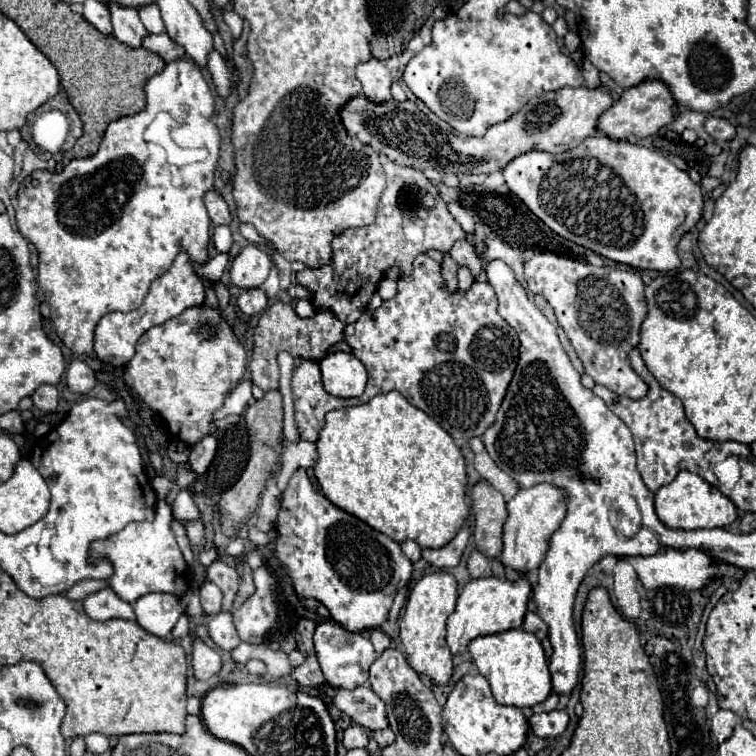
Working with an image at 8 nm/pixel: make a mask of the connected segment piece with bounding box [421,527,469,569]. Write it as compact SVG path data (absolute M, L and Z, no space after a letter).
M463 527L447 545L439 547L439 549L421 549L421 557L437 567L437 569L449 569L449 567L457 567L463 555L463 549L469 541L469 529Z

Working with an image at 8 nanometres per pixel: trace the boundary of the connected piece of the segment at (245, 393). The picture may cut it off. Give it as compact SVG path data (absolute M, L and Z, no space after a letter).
M241 381L241 383L235 387L235 391L227 397L223 409L219 409L219 411L215 413L215 419L219 421L219 419L223 419L225 415L241 413L241 411L249 405L249 401L253 399L253 395L251 395L251 387L253 387L253 381Z

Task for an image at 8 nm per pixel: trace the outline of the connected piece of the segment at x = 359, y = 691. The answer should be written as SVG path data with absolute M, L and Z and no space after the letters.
M323 683L317 689L323 695L327 695L339 711L343 711L347 717L351 717L353 723L361 725L363 729L373 731L373 729L389 727L385 715L385 703L373 693L369 683L359 685L355 689L341 689Z

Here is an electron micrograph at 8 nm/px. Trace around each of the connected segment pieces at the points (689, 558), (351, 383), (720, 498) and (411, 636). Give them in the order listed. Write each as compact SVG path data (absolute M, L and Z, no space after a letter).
M667 549L663 553L657 555L649 555L649 557L625 557L629 563L633 563L641 583L645 589L657 589L663 585L669 587L681 587L685 591L693 591L693 589L701 589L707 581L711 581L713 577L743 577L743 571L727 565L727 563L719 563L719 561L711 561L701 549L687 549L687 551L677 551L677 549Z
M335 351L319 361L323 387L335 397L359 397L367 383L367 371L351 353Z
M681 471L669 485L655 493L655 511L659 519L671 529L713 529L729 527L737 519L737 507L715 485L709 485L703 477Z
M439 571L421 577L415 587L411 589L405 605L405 615L399 619L401 627L401 641L405 647L405 655L409 665L427 679L445 685L453 675L451 653L445 643L445 621L453 613L457 603L457 581L451 573Z

